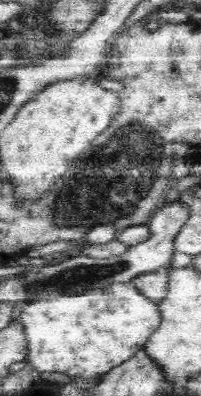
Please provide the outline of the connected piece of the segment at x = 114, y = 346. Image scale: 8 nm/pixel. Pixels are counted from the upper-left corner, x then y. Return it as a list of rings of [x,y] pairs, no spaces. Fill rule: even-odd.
[[[111,284],[104,289],[87,290],[81,294],[62,294],[55,300],[41,300],[26,303],[20,316],[26,346],[29,350],[29,364],[39,373],[61,374],[77,380],[99,380],[117,366],[135,357],[144,350],[145,344],[161,324],[158,308],[148,298],[129,284]]]

